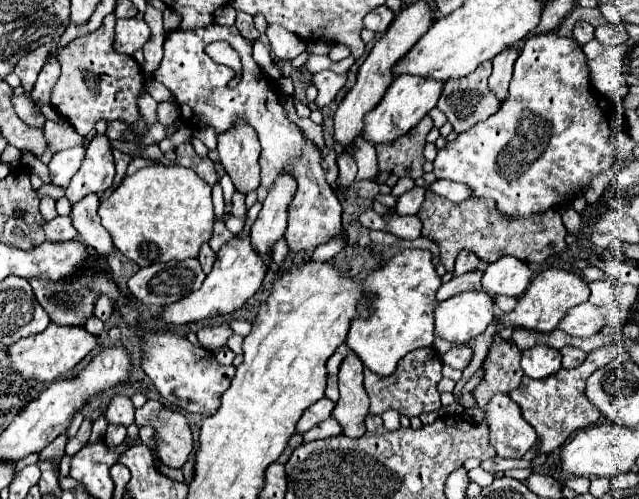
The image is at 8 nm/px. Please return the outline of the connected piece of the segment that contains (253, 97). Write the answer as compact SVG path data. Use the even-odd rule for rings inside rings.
M215 25L215 27L207 27L207 29L195 29L195 31L173 31L167 35L165 39L165 53L163 53L163 59L159 63L159 67L155 69L153 73L153 79L163 83L175 97L175 101L179 103L179 109L181 109L181 119L183 123L189 127L189 129L199 129L199 127L213 127L217 135L221 135L223 131L229 131L231 127L235 127L237 121L243 121L247 125L251 125L255 131L257 131L257 137L259 137L259 143L261 143L261 157L259 157L259 165L261 165L261 185L269 191L273 185L275 185L275 179L279 175L283 175L283 171L291 173L291 177L295 177L297 181L297 193L295 197L291 199L289 203L289 227L287 227L287 233L285 233L285 241L289 245L291 251L295 253L311 253L315 251L319 245L325 245L329 243L331 239L335 237L341 237L343 235L343 225L341 225L341 203L335 195L335 191L329 187L327 179L325 179L325 169L321 165L323 161L323 153L319 151L319 147L307 139L307 135L293 123L287 119L287 111L281 103L281 91L277 87L275 81L267 79L263 73L261 73L261 67L255 63L253 59L253 41L245 39L237 27L223 27L223 25ZM213 41L227 41L241 57L241 83L237 89L229 89L227 83L237 75L235 69L227 67L227 65L219 65L215 63L207 53L205 53L205 47Z

